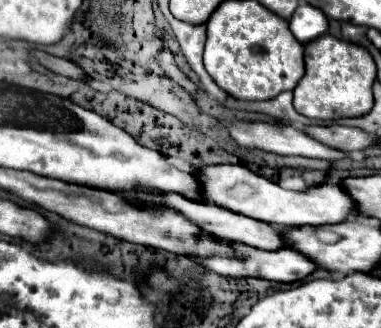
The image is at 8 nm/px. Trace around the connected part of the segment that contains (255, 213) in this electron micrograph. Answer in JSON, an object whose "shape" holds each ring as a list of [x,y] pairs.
{"shape":[[[215,166],[215,168],[201,168],[199,172],[203,172],[203,180],[207,180],[207,196],[211,196],[211,204],[231,208],[233,212],[243,212],[245,216],[275,224],[277,228],[339,224],[357,214],[355,200],[341,184],[323,182],[307,190],[291,192],[251,172],[245,166]]]}

